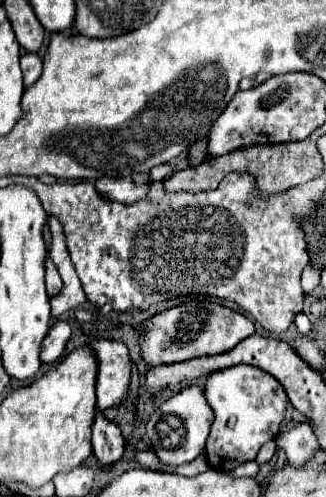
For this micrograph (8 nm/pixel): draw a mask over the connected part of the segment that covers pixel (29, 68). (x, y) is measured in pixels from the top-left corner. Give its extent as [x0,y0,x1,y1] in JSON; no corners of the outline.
[21,55,43,87]

